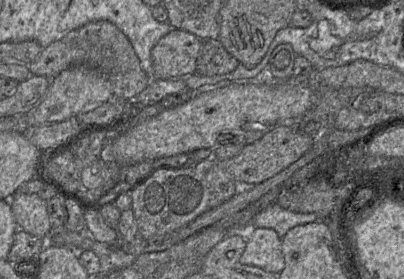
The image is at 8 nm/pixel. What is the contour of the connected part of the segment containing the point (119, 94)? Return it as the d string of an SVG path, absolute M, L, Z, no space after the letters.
M105 20L93 21L69 32L43 47L39 56L28 64L32 75L45 77L56 77L73 66L89 66L104 73L111 84L113 97L119 100L133 101L151 81L141 69L140 61L128 38L113 23Z

